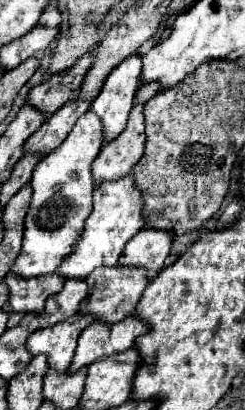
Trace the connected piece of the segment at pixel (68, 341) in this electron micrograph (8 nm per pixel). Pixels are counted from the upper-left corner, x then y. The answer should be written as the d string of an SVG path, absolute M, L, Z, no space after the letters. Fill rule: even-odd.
M77 313L63 323L31 333L27 341L29 355L45 355L49 369L67 371L77 347L77 337L89 323L93 323L93 317Z

